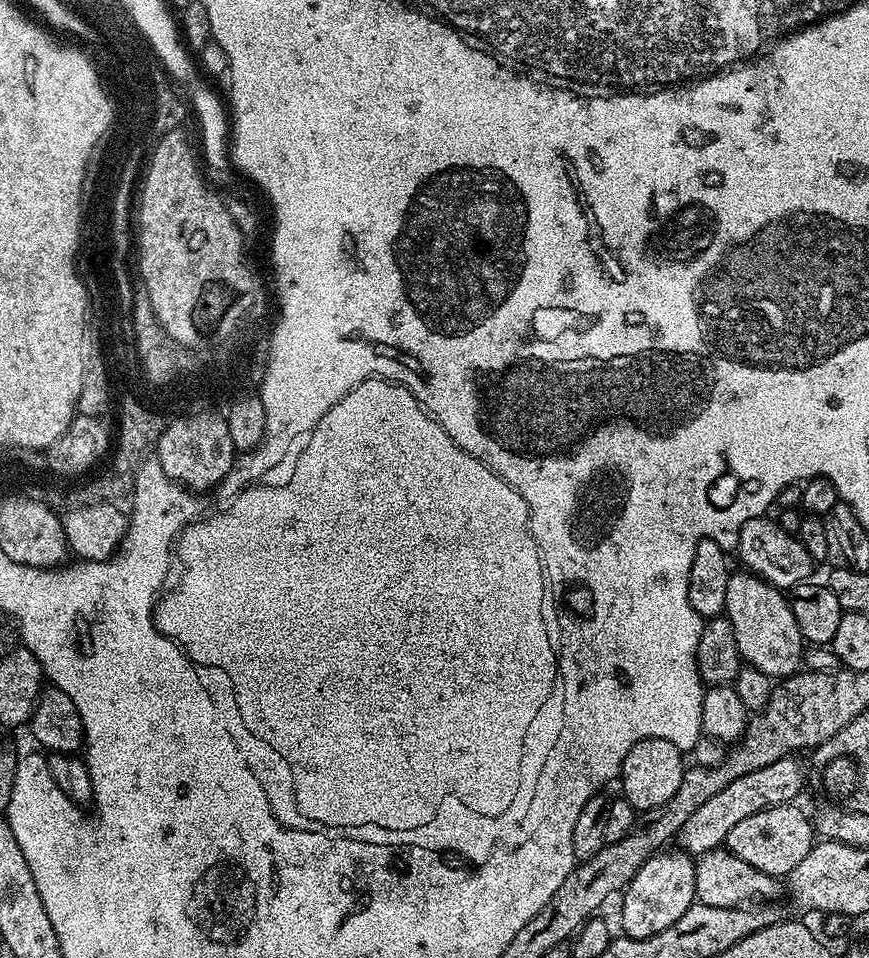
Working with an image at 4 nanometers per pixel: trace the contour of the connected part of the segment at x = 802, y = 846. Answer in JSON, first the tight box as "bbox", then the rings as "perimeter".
{"bbox":[726,803,814,878],"perimeter":[[[795,803],[779,804],[773,808],[762,810],[758,814],[750,814],[743,822],[738,822],[734,830],[730,830],[726,841],[728,851],[742,862],[750,862],[758,871],[777,878],[787,877],[788,873],[810,854],[814,843],[814,824],[802,809]]]}

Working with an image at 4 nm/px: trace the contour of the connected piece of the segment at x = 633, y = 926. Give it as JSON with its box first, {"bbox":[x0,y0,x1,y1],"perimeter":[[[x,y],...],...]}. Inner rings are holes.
{"bbox":[618,850,696,938],"perimeter":[[[683,850],[668,851],[653,853],[623,890],[624,901],[618,917],[619,931],[623,935],[650,938],[662,934],[662,930],[674,926],[696,900],[696,860]]]}

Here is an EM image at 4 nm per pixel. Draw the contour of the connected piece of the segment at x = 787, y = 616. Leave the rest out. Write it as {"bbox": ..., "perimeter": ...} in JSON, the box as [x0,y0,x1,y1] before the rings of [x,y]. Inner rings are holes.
{"bbox":[723,570,806,678],"perimeter":[[[747,570],[733,571],[726,586],[726,606],[723,615],[734,626],[734,638],[738,641],[740,659],[745,665],[762,670],[762,674],[773,678],[795,676],[801,671],[806,641],[798,630],[798,622],[794,622],[794,610],[789,597],[781,589],[774,587],[768,580]]]}

